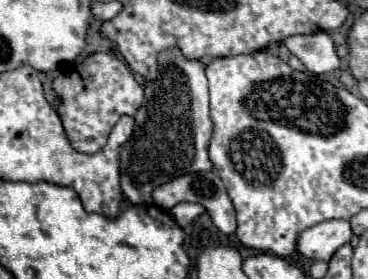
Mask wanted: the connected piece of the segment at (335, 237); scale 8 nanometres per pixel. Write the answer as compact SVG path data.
M330 219L306 229L298 237L298 251L310 259L330 261L338 247L352 239L350 221Z

